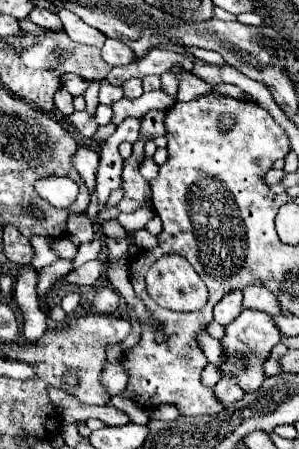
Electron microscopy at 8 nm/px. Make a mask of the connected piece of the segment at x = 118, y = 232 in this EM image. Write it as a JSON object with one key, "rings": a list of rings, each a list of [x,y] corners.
{"rings":[[[108,220],[108,222],[104,222],[104,224],[102,224],[102,230],[104,230],[106,236],[112,236],[112,238],[124,238],[124,234],[126,234],[126,230],[120,226],[118,220]]]}

